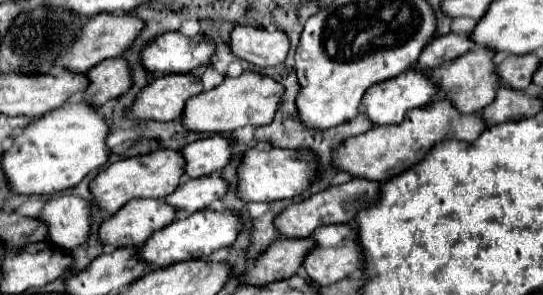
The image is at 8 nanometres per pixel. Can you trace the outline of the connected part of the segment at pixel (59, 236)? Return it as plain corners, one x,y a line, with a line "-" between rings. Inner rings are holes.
58,196
48,200
36,218
48,228
48,244
70,252
88,238
90,202
78,196

